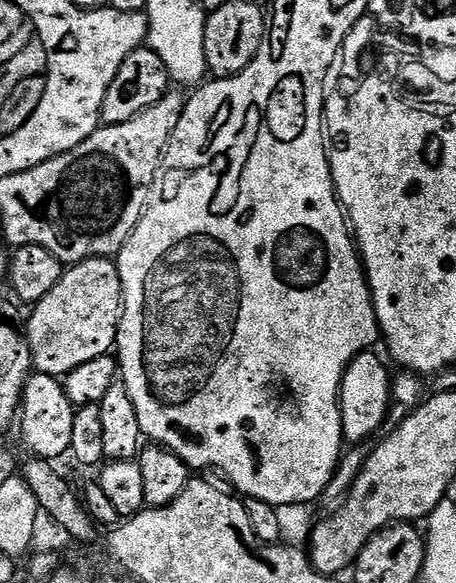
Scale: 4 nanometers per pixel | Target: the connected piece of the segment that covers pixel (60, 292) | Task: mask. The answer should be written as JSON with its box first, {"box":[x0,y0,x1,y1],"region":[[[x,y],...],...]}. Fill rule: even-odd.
{"box":[26,256,123,378],"region":[[[94,256],[71,265],[58,286],[31,309],[26,339],[32,352],[33,369],[63,378],[82,366],[82,362],[94,362],[94,358],[109,355],[120,328],[123,298],[120,269],[111,259]]]}

